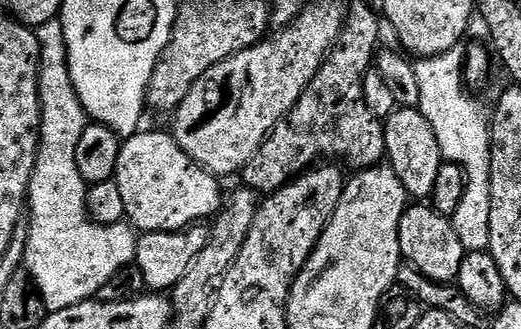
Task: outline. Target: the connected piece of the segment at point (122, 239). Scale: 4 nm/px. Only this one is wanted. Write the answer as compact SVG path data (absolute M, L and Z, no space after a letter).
M56 18L38 25L34 29L39 43L39 153L33 166L31 181L27 187L26 207L31 212L31 221L27 224L27 241L23 244L25 270L33 278L35 289L41 294L43 305L48 313L77 306L81 302L98 297L101 286L117 274L135 258L137 232L130 223L99 224L87 214L87 194L89 185L81 178L81 170L75 165L75 147L85 134L89 122L87 112L73 90L73 78L69 78L69 54L65 46L65 30L62 19Z

